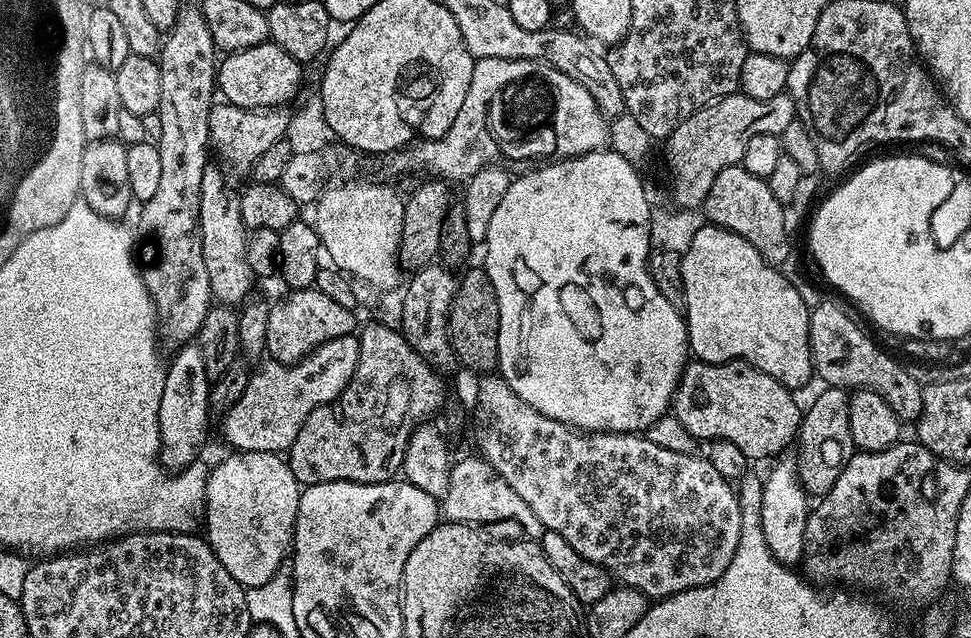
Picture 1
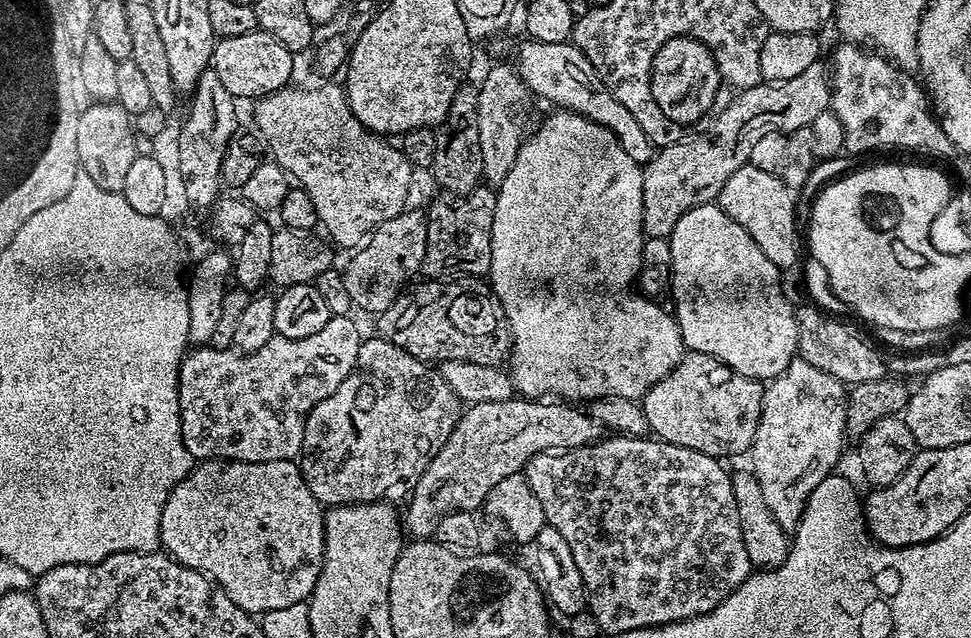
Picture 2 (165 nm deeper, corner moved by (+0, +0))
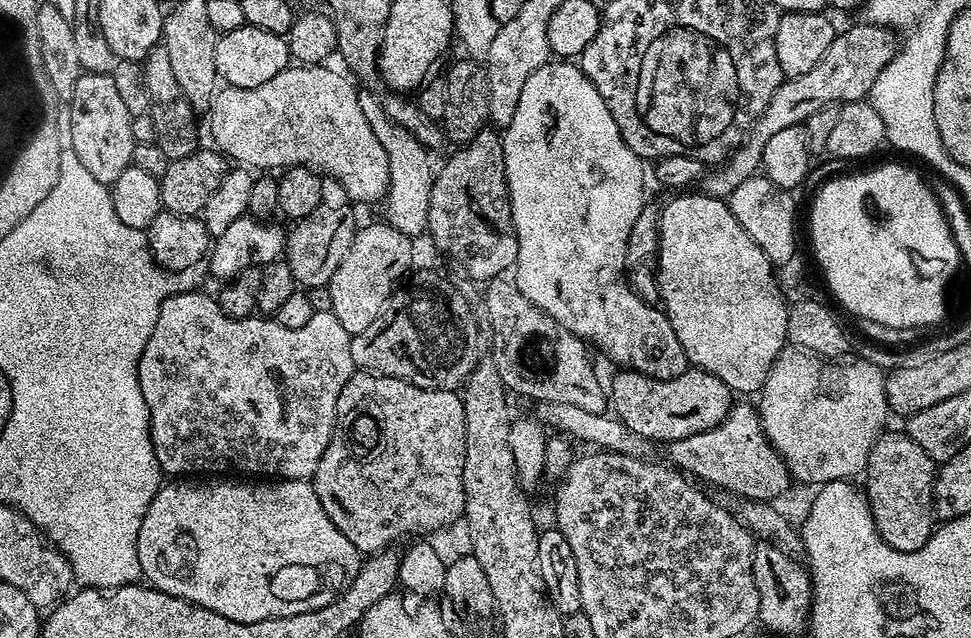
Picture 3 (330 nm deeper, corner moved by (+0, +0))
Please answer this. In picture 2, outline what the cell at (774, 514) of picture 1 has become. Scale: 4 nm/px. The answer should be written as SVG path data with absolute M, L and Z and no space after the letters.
M799 358L764 389L762 418L750 449L750 468L756 473L758 486L762 486L766 506L789 534L801 524L814 486L837 471L836 463L848 436L848 393L834 374L826 374L826 370Z

